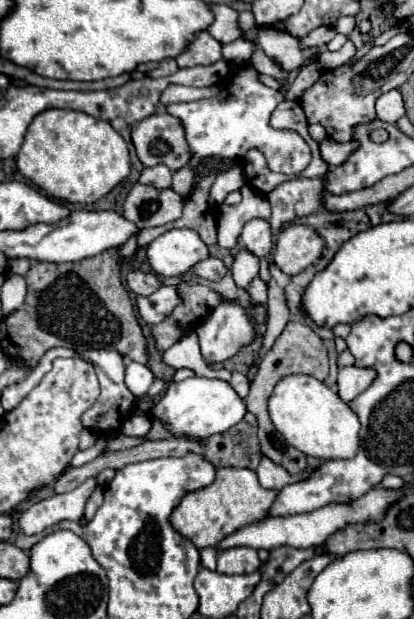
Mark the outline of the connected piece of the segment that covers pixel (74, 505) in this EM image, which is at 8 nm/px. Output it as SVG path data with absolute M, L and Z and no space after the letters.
M89 478L71 492L55 494L33 504L19 518L21 530L25 534L39 534L61 520L79 520L83 516L85 502L95 488L97 488L97 480Z

